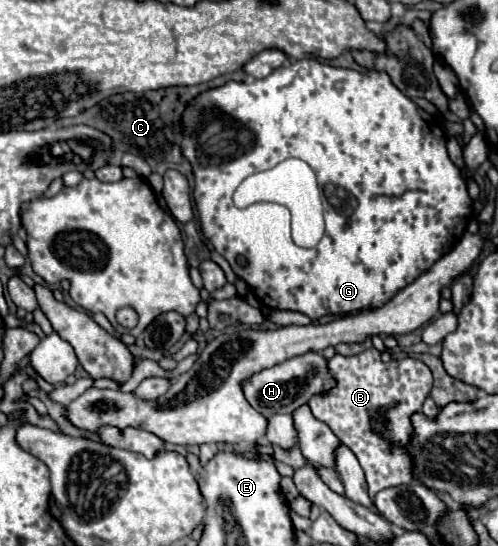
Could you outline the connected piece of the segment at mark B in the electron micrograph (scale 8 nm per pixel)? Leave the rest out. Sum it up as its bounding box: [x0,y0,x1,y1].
[309,347,433,497]

